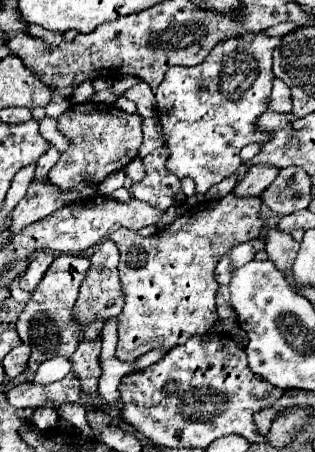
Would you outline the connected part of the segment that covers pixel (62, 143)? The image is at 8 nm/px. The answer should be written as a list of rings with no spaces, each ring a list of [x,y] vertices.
[[[48,117],[43,118],[39,122],[39,131],[42,137],[52,143],[60,153],[70,148],[69,140],[59,133],[55,120]]]

